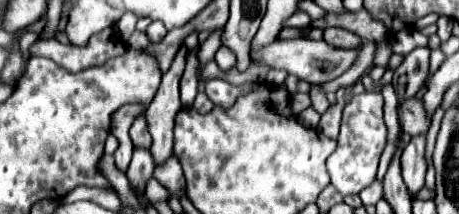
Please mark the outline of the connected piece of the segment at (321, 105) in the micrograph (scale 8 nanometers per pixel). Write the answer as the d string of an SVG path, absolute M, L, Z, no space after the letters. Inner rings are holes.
M312 85L310 97L312 97L312 107L314 107L320 115L322 115L322 113L326 113L326 111L330 109L330 101L326 99L326 95L324 95L324 93L320 93L318 85Z

